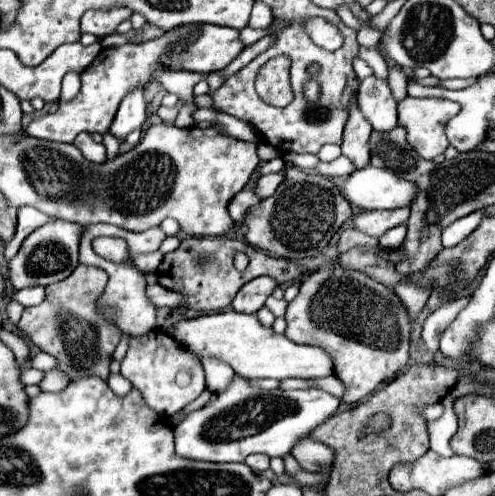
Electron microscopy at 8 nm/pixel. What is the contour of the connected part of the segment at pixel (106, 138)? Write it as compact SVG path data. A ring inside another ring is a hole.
M109 133L103 134L102 143L105 145L107 150L107 160L113 160L118 155L119 142L118 140Z

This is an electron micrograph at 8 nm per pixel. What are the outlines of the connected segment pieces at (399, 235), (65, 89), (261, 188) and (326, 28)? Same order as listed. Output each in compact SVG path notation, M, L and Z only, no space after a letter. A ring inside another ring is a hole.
M405 225L393 227L391 231L387 231L385 235L379 237L379 245L381 245L383 249L395 249L395 247L399 247L399 245L403 243L405 233L407 233L407 227L405 227Z
M69 72L62 81L61 101L69 101L73 99L79 92L81 87L80 74Z
M279 171L279 173L271 173L271 175L263 175L263 177L259 177L257 187L255 187L255 195L259 195L261 199L271 197L281 181L283 181L283 173L281 173L281 171Z
M309 17L309 19L305 21L305 27L307 27L307 31L309 31L309 37L311 37L317 45L321 45L323 49L327 49L327 51L331 51L331 47L333 47L333 51L335 51L335 49L339 49L339 47L343 45L343 35L341 35L341 31L337 29L337 25L325 21L323 17Z

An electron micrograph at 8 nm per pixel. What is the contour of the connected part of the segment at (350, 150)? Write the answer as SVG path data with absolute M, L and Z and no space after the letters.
M353 97L351 107L349 107L349 121L345 125L341 149L343 149L343 155L349 157L355 163L355 169L363 169L363 167L369 165L371 149L367 147L367 143L369 143L371 131L373 131L371 125L361 115L361 111L357 107L357 99Z

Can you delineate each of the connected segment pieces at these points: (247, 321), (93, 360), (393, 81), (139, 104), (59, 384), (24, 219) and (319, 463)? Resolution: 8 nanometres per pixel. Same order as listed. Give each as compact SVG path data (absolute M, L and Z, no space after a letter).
M225 311L215 315L201 315L195 319L185 319L175 323L173 337L185 349L193 351L199 359L201 357L217 357L233 367L233 371L245 379L317 379L333 375L331 357L321 347L311 345L297 345L291 343L285 335L275 333L271 327L263 327L257 315Z
M77 265L77 269L59 283L47 287L47 297L35 307L27 307L17 327L27 335L41 351L59 359L59 369L65 371L71 379L83 375L97 375L107 379L111 355L121 339L119 327L105 321L97 309L95 299L107 285L107 273L99 267Z
M391 67L387 81L389 81L389 87L393 91L395 101L403 101L407 97L407 77L405 77L405 73L401 73L399 67Z
M135 87L135 91L129 91L129 95L125 95L121 105L119 105L119 111L117 111L113 125L111 125L111 133L117 139L123 139L133 129L141 127L147 119L145 105L147 103L145 103L145 97L143 97L143 87Z
M53 369L53 371L47 371L45 373L45 379L41 381L41 389L43 391L63 391L63 387L67 387L69 385L69 379L67 379L67 375L63 375L59 369Z
M19 207L17 209L17 231L13 235L13 239L7 243L7 249L5 249L5 259L11 261L15 257L15 253L19 251L23 239L33 233L37 227L41 227L43 223L47 223L51 217L49 215L43 215L41 211L37 211L35 207Z
M305 437L301 439L291 455L299 461L299 465L305 469L305 471L319 471L321 467L331 467L335 463L335 451L331 451L331 447L319 443L319 441L313 441L311 437Z

